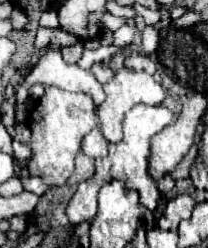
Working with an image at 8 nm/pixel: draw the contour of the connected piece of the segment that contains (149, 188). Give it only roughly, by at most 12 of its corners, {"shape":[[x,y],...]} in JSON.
{"shape":[[134,106],[124,140],[96,160],[96,182],[122,180],[154,210],[150,140],[174,122],[166,106]]}

